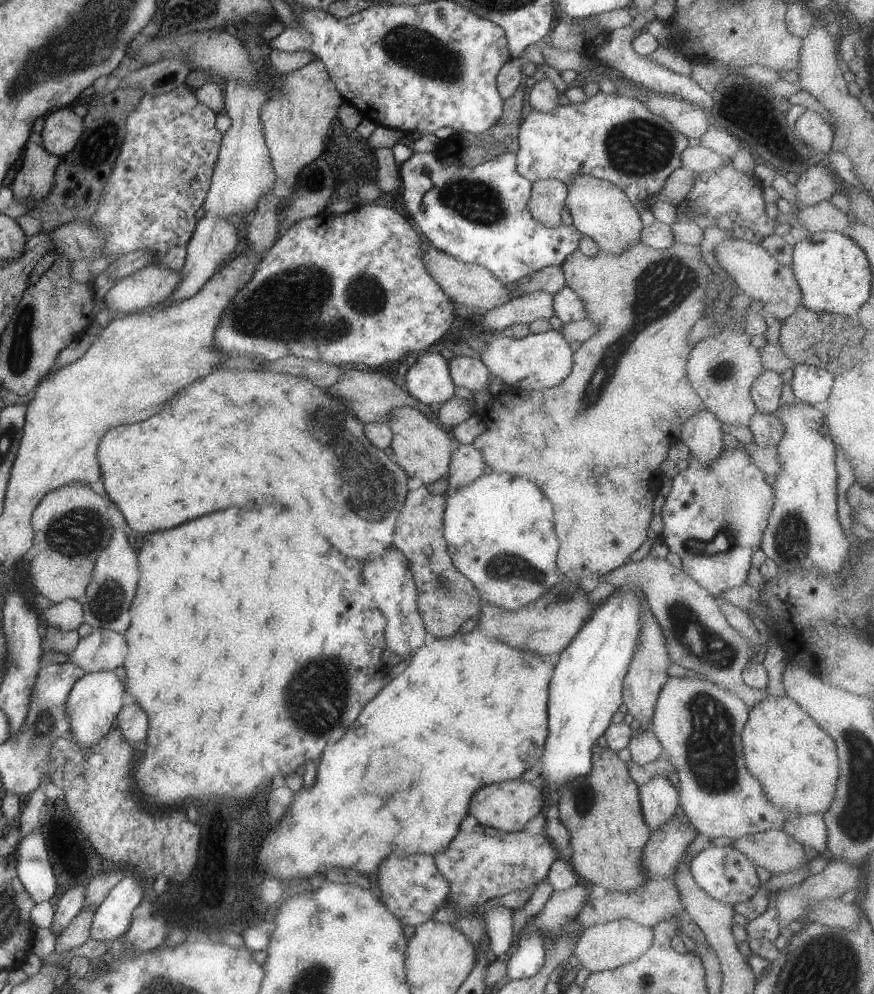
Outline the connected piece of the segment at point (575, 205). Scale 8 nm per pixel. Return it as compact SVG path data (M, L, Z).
M574 175L566 184L568 196L565 206L571 212L573 225L583 234L589 236L605 253L618 254L633 244L641 242L644 226L640 213L623 190L615 184L597 179L590 175Z

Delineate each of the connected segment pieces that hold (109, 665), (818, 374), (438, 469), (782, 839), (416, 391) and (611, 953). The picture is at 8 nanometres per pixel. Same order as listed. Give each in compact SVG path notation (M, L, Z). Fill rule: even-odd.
M104 628L93 629L88 636L81 638L76 648L69 653L71 662L83 668L87 673L115 671L122 667L127 657L127 642L124 633L116 633Z
M794 364L791 387L796 401L811 405L824 402L832 390L835 377L830 371L814 365Z
M399 407L391 412L388 426L392 429L391 442L393 460L410 478L420 478L428 486L437 480L451 474L452 446L455 441L434 418L428 418L423 412L412 407Z
M784 830L743 836L734 841L734 848L743 852L755 867L762 866L773 874L795 871L810 862L803 844Z
M422 353L408 369L404 389L429 407L440 407L455 394L449 362L440 353Z
M618 919L609 923L598 923L582 930L574 953L581 961L580 967L596 971L607 971L640 958L652 945L653 927L642 926L630 919Z

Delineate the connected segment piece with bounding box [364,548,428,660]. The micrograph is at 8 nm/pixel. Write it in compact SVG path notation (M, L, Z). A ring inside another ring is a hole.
M386 549L378 558L366 562L364 580L372 588L373 599L388 622L384 629L387 648L404 660L420 648L428 637L417 603L419 592L407 556L400 549Z

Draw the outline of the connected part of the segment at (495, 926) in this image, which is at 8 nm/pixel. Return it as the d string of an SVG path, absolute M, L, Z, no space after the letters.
M494 905L483 915L490 940L490 948L497 959L504 958L513 938L512 910L504 905Z

